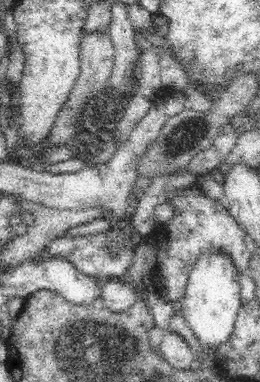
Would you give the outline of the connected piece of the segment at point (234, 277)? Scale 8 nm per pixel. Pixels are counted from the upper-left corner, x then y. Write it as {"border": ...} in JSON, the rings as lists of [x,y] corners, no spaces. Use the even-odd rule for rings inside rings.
{"border":[[[223,251],[202,253],[194,263],[186,291],[180,299],[181,311],[202,346],[214,348],[232,338],[236,317],[242,306],[239,277],[231,257]]]}

